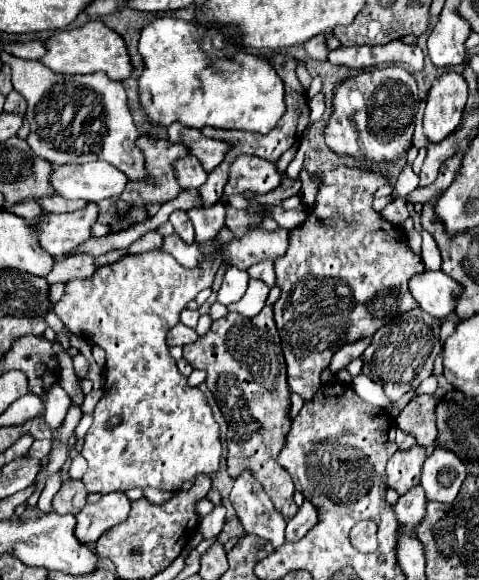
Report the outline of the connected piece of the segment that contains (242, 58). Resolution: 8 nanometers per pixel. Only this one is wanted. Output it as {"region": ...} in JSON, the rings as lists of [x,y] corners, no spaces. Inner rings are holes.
{"region":[[[158,18],[150,22],[138,44],[140,54],[144,56],[146,70],[140,76],[140,102],[146,108],[150,122],[160,124],[160,126],[170,126],[172,122],[180,122],[182,126],[190,128],[204,128],[204,126],[214,126],[214,128],[238,128],[238,130],[250,130],[258,134],[270,132],[280,116],[286,112],[286,102],[284,102],[284,84],[272,64],[254,54],[246,54],[242,48],[232,44],[228,36],[224,36],[218,28],[202,28],[200,24],[178,20],[178,18]],[[208,36],[212,40],[214,48],[226,48],[226,58],[216,58],[208,52],[202,50],[200,38]]]}

